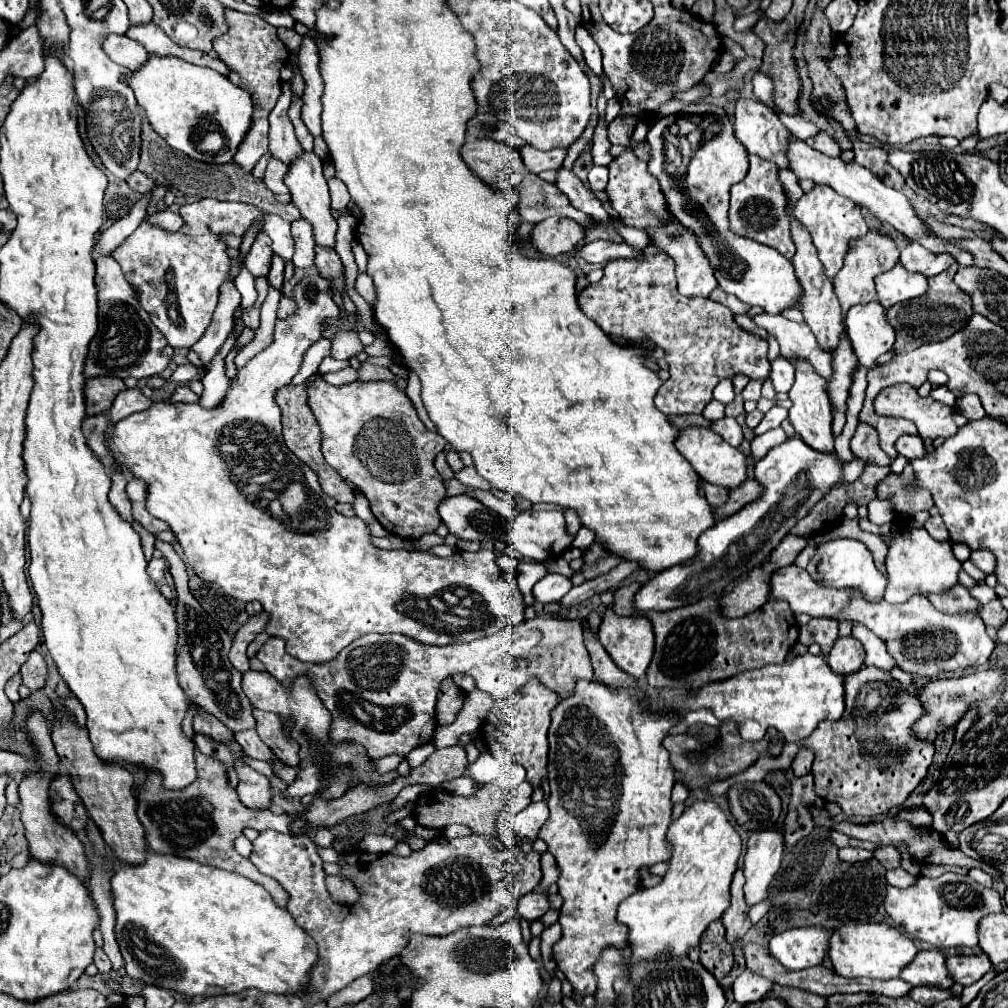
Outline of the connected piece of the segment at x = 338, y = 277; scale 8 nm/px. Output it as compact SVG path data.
M316 249L316 269L322 277L334 281L334 289L344 291L344 265L334 249Z

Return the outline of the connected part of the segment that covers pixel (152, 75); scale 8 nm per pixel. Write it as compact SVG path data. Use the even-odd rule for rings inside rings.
M150 57L150 61L142 65L142 69L134 71L124 81L132 87L136 101L144 109L154 131L158 131L158 135L170 147L182 151L192 159L198 159L204 163L220 163L220 165L232 161L232 157L216 157L198 149L198 141L206 131L204 127L208 127L208 123L224 135L222 149L230 149L230 155L238 151L240 143L244 141L252 125L250 95L238 85L230 83L228 77L216 73L214 69L198 67L176 57ZM236 117L238 117L238 131L236 131Z

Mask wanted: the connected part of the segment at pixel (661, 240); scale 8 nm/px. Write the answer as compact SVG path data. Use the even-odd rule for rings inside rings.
M674 217L662 225L662 227L654 227L654 229L646 229L648 237L652 239L652 245L662 249L664 253L668 253L670 257L674 257L676 261L676 277L678 277L678 291L686 297L708 297L712 289L718 287L718 281L714 277L714 269L706 257L706 253L700 249L698 241L696 241L696 235L686 229L684 225L680 225Z

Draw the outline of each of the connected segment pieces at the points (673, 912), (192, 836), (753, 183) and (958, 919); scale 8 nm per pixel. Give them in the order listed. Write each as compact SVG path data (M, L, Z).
M696 801L668 827L674 855L664 879L650 889L626 897L618 907L618 921L628 925L632 961L656 957L662 951L674 957L688 955L698 945L706 925L722 917L730 905L730 883L742 855L742 837L728 815L714 801Z
M194 749L194 753L196 753L194 757L196 757L198 779L188 787L178 791L168 791L162 787L162 775L156 771L148 771L146 781L138 789L136 815L146 829L146 839L150 849L154 853L188 857L204 865L212 865L248 877L254 883L262 885L280 907L286 907L286 891L276 885L278 881L258 873L258 869L254 869L254 865L248 859L240 857L234 850L234 839L242 835L244 827L254 827L259 832L266 830L266 827L272 827L282 833L290 833L290 823L294 821L294 815L275 815L268 809L257 811L246 808L240 802L236 789L228 785L228 777L222 763L216 761L214 757L200 753L198 749Z
M750 155L748 175L740 183L732 185L730 193L732 193L730 211L728 211L730 231L734 231L740 237L758 241L766 247L778 249L786 259L792 259L796 249L794 249L794 243L790 241L790 215L786 213L788 197L778 179L778 165L758 155Z
M944 873L942 877L928 879L920 877L916 885L908 889L886 887L884 907L890 919L900 925L912 939L926 941L934 947L976 947L978 945L978 923L990 913L1004 913L1002 899L996 889L978 885L968 875Z

